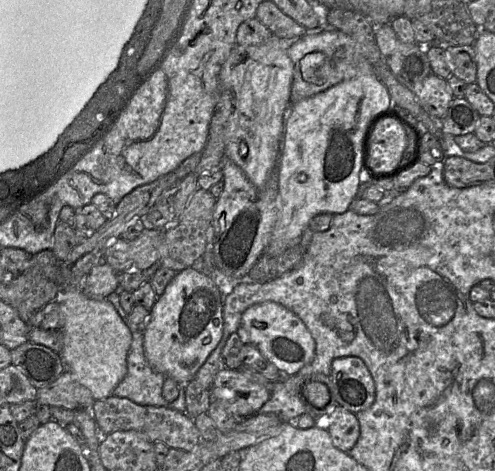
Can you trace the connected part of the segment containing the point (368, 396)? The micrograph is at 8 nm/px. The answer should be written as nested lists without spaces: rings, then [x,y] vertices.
[[[357,356],[335,358],[331,362],[330,377],[336,387],[338,405],[358,413],[372,406],[376,387],[370,371]]]

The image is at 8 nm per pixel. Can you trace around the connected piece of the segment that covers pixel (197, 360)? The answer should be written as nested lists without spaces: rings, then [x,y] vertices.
[[[189,267],[177,273],[149,311],[143,331],[146,359],[156,371],[175,380],[179,390],[193,380],[223,336],[225,296],[210,276]]]

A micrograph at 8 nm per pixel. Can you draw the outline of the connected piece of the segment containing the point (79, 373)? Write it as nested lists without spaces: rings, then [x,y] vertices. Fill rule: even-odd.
[[[66,287],[58,298],[63,313],[62,333],[63,347],[60,354],[65,367],[83,386],[87,387],[95,400],[113,395],[116,386],[127,373],[127,355],[132,342],[132,332],[112,303],[104,298],[87,295],[80,287]]]

